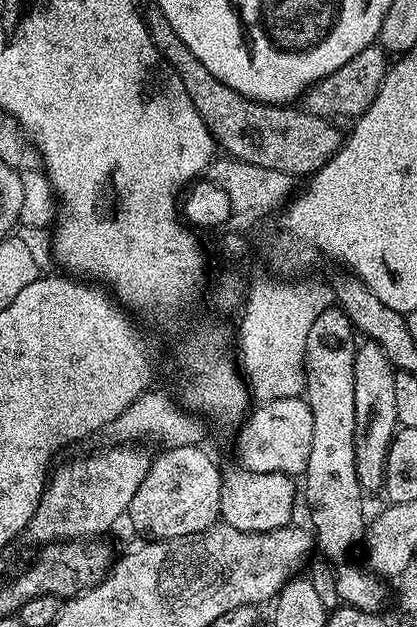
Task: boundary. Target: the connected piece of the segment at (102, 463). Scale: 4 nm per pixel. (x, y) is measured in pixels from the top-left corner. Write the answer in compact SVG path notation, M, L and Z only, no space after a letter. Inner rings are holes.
M111 444L105 450L96 450L89 458L76 458L65 466L57 465L51 471L44 495L24 530L22 542L35 548L43 548L49 542L66 542L69 540L88 540L93 536L104 536L104 533L121 517L128 513L128 506L134 500L134 492L146 480L146 472L152 466L153 455L147 454L140 444Z

